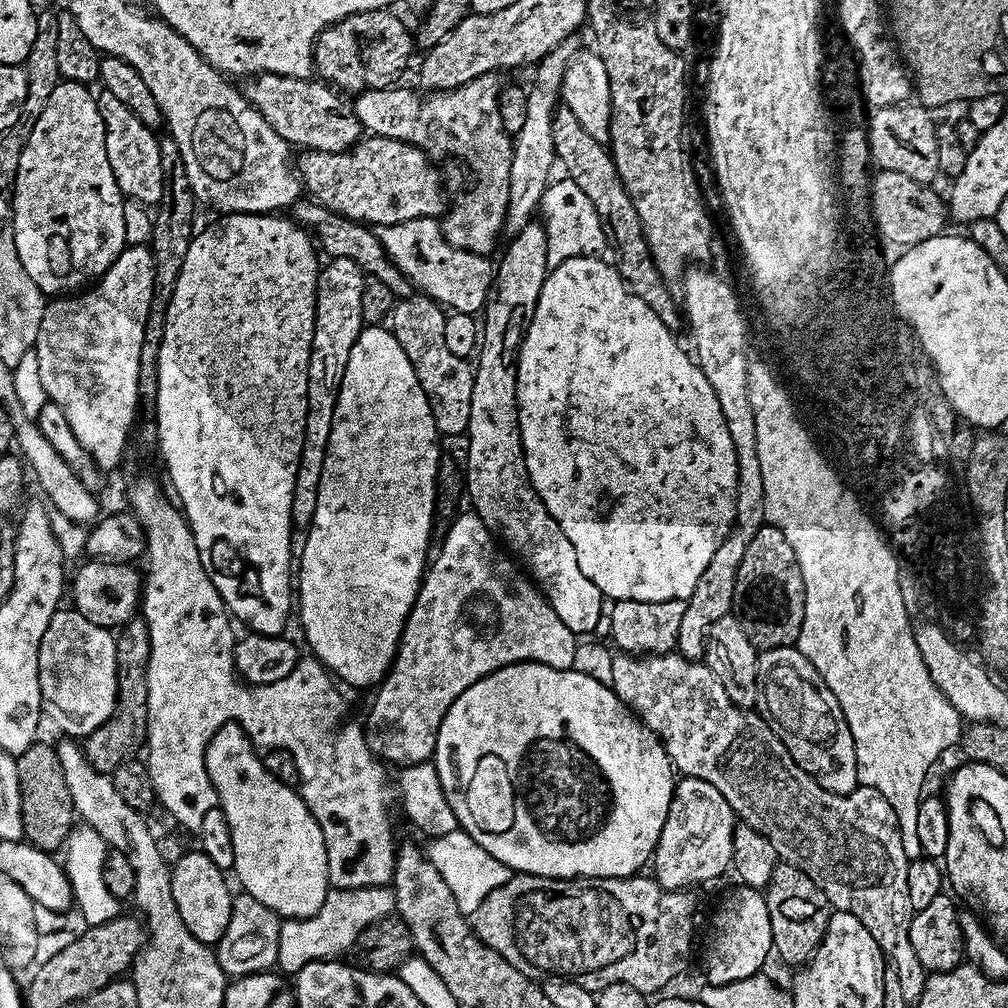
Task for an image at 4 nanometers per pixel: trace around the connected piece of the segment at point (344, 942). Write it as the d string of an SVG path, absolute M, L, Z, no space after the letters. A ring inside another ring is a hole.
M391 887L346 888L329 899L323 911L307 920L285 919L281 923L281 969L298 974L306 965L343 957L343 952L361 943L365 932L379 920L387 920L397 911L396 893Z

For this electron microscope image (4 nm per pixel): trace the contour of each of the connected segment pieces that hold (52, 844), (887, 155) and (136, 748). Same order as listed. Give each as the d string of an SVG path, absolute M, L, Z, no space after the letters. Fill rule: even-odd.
M37 742L25 752L19 753L20 781L24 798L24 826L26 836L36 847L49 854L59 853L59 848L73 835L72 816L74 805L62 762L55 747L50 743ZM72 832L72 833L71 833Z
M919 102L891 104L888 108L877 108L868 116L868 141L872 147L872 159L877 169L886 172L906 174L906 178L914 178L914 182L931 185L935 176L941 175L938 166L938 142L936 141L936 124L932 120L933 113Z
M143 619L128 621L119 629L116 636L116 649L120 658L120 695L116 703L116 713L98 730L94 730L86 740L89 760L100 772L111 773L126 763L135 761L145 751L149 734L149 700L148 700L148 661L152 659L152 638L148 633L149 625Z

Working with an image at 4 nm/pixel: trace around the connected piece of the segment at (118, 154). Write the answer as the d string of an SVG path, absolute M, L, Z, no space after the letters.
M105 95L102 100L102 111L104 114L104 129L106 130L106 152L110 158L110 164L116 175L116 181L120 191L125 197L134 199L141 205L156 204L160 199L166 196L166 180L164 184L164 156L160 153L160 144L156 141L157 133L148 125L142 123L140 119L133 114L131 109L110 95Z

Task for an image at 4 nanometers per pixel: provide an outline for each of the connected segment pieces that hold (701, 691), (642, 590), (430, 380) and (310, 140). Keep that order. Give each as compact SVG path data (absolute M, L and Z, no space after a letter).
M676 650L659 654L616 654L612 661L612 691L659 738L673 765L679 771L681 768L684 776L702 778L702 782L718 786L737 817L770 838L777 857L783 863L792 864L806 873L824 891L835 911L854 914L854 918L870 930L887 963L898 969L902 998L911 1002L920 997L929 973L924 971L922 962L918 962L918 954L914 954L914 946L910 944L910 922L914 915L906 890L910 857L902 848L898 818L890 802L886 802L878 790L863 786L858 786L848 796L826 790L794 762L763 715L739 708L732 701L730 694L726 694L726 686L722 686L718 674L707 663L690 660Z
M599 255L594 256L571 256L569 260L559 261L549 271L547 279L544 280L544 286L540 291L540 297L536 303L536 309L532 315L532 322L528 326L527 332L524 333L524 345L520 348L520 363L518 365L518 379L520 382L520 400L521 400L521 432L524 438L524 452L528 462L528 476L535 486L537 494L544 499L545 506L550 510L552 517L560 523L564 533L570 538L570 542L576 547L578 560L582 566L584 573L590 582L594 582L594 586L598 586L598 590L609 601L617 600L637 600L638 602L662 602L663 600L687 600L694 594L694 590L698 586L698 582L702 578L702 574L706 574L706 568L710 566L710 562L714 558L714 552L718 550L718 546L733 531L736 524L736 491L739 489L739 466L736 450L734 448L734 438L730 436L727 420L724 417L722 406L720 405L718 394L714 390L714 386L710 384L708 378L699 364L691 355L688 356L680 349L678 341L672 337L672 332L666 325L660 321L661 313L655 308L651 308L641 296L637 296L631 291L620 269L615 263L607 264L606 261L600 260Z
M431 298L421 299L414 301L408 308L412 332L420 343L420 357L417 355L414 360L420 374L420 383L434 401L437 428L445 437L463 437L472 418L473 401L476 398L476 374L473 365L458 358L458 354L454 354L454 350L450 350L450 346L446 344L448 316L445 309Z
M261 72L253 75L251 80L252 84L243 85L244 96L289 145L301 144L301 149L313 152L347 152L361 139L361 117L335 87L316 78L283 76L273 72Z

